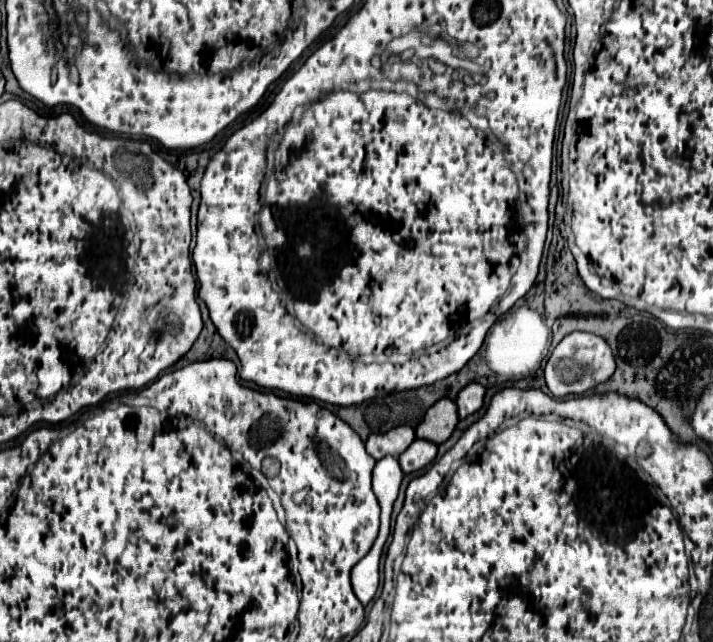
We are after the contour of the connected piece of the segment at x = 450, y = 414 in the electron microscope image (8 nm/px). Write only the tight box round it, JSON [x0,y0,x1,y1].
[417,398,457,444]

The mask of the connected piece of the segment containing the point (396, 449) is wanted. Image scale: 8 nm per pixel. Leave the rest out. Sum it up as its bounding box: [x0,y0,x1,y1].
[365,424,415,460]

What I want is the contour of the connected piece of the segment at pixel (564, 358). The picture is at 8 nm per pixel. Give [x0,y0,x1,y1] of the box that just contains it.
[545,332,617,398]

